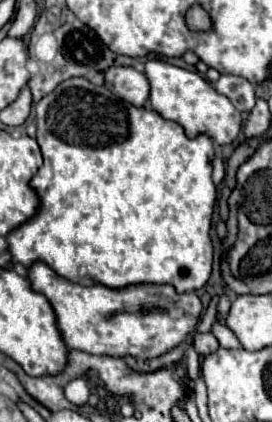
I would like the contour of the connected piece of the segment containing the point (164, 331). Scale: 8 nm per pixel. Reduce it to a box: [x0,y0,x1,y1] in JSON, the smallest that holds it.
[27,261,203,359]

